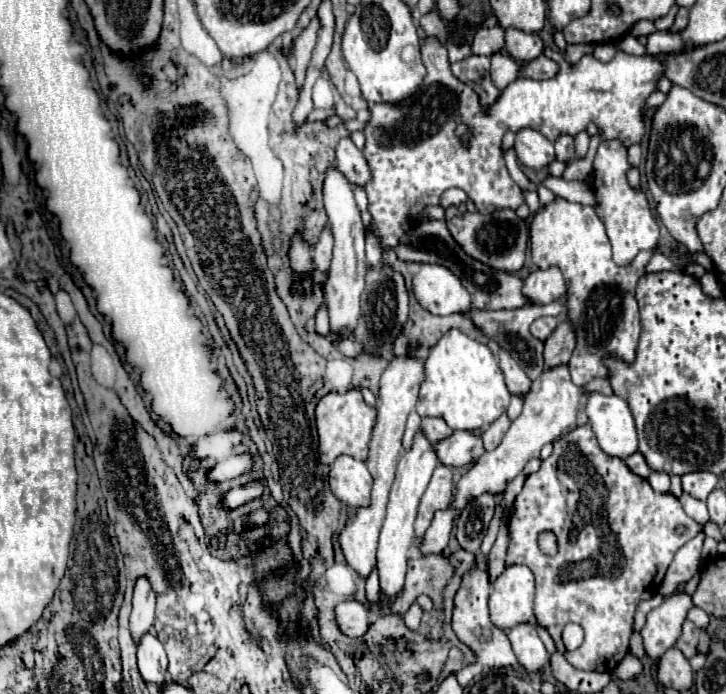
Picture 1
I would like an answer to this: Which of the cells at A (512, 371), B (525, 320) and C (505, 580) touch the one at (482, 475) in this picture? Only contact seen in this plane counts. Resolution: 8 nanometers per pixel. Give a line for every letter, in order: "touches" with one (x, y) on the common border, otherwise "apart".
A: touches (529, 390)
B: touches (539, 375)
C: apart

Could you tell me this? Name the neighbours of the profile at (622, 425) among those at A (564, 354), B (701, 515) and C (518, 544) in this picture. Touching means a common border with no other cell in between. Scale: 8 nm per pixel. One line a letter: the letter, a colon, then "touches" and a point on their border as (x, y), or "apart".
A: apart
B: apart
C: touches (599, 444)

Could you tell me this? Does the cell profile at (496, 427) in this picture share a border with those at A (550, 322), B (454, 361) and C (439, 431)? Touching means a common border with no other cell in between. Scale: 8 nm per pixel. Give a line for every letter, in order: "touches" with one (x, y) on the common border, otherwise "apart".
A: apart
B: touches (492, 421)
C: apart

